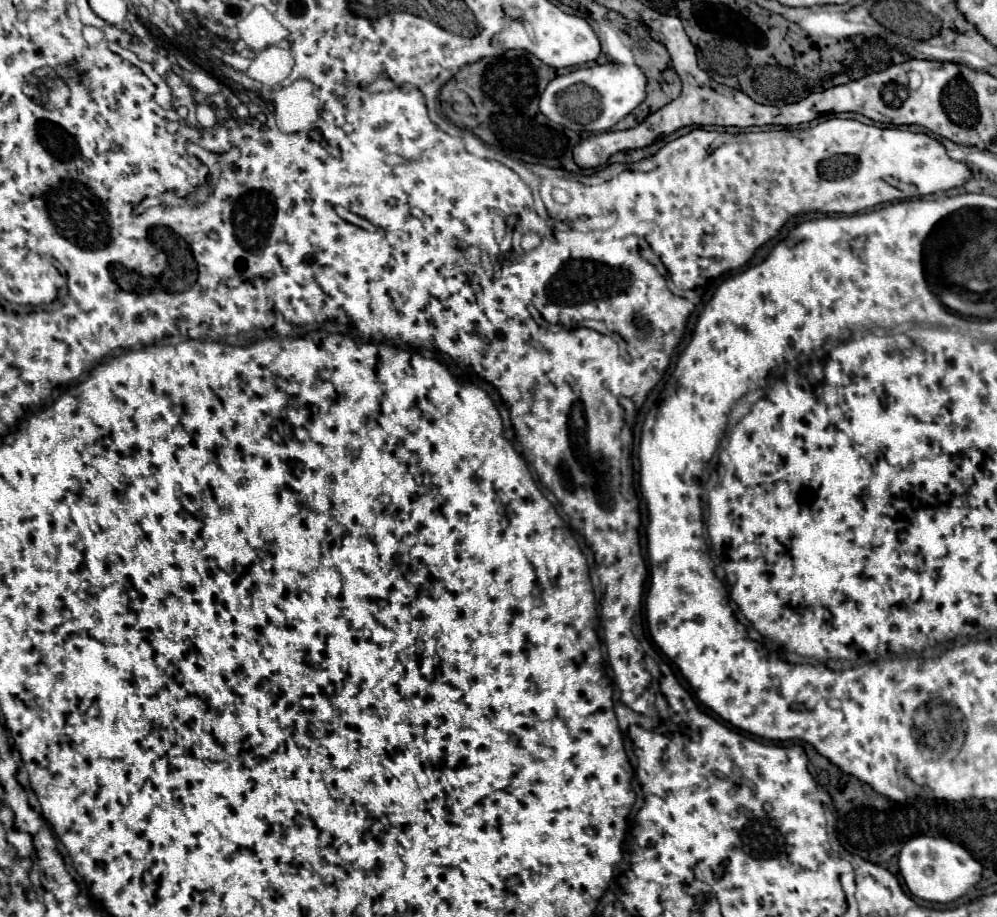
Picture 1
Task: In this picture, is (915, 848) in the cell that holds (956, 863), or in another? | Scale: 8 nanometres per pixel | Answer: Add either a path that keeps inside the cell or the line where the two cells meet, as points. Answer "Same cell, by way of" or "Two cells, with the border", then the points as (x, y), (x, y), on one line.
Same cell, by way of (929, 840)

